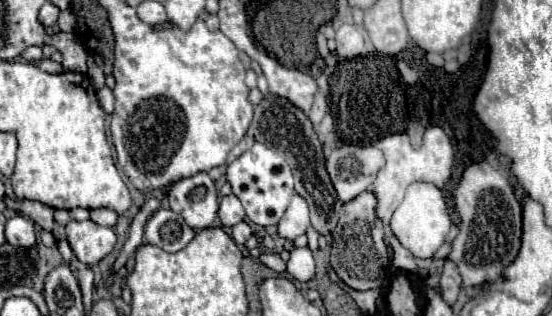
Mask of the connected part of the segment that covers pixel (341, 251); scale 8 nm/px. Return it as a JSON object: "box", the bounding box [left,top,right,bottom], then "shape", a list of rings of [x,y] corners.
{"box":[330,191,388,291],"shape":[[[364,191],[356,199],[342,205],[340,221],[332,231],[332,257],[330,265],[338,273],[338,277],[356,291],[366,291],[374,287],[382,287],[386,269],[388,269],[388,247],[382,239],[382,223],[376,213],[376,197],[372,191]]]}

